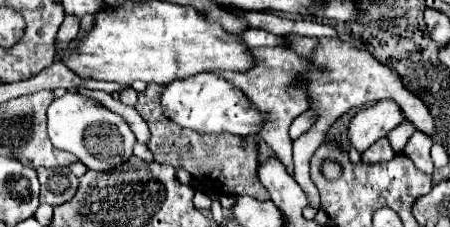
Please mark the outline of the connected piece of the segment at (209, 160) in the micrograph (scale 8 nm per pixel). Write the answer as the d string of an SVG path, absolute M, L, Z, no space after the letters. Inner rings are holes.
M147 85L147 89L139 93L139 99L135 103L135 109L141 113L141 117L147 121L151 129L151 141L147 147L153 151L157 163L167 163L173 167L187 169L193 175L193 179L199 181L207 191L215 191L223 195L227 191L231 195L251 195L259 201L269 199L267 189L261 185L257 177L257 149L253 139L237 137L237 135L207 137L191 129L183 129L161 113L159 93L161 93L161 85Z

